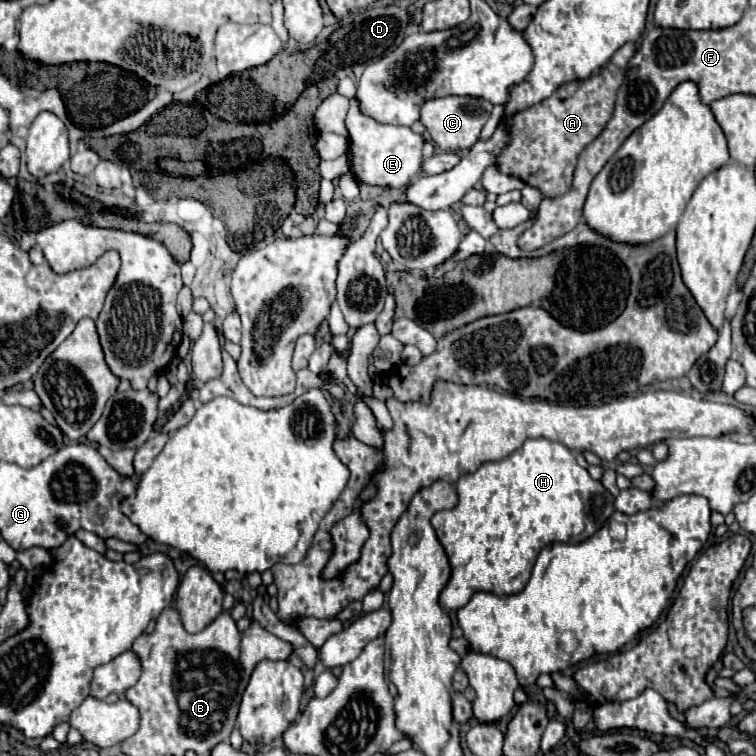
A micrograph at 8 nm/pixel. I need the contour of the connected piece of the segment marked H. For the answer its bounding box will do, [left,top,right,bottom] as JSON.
[431,438,615,610]

